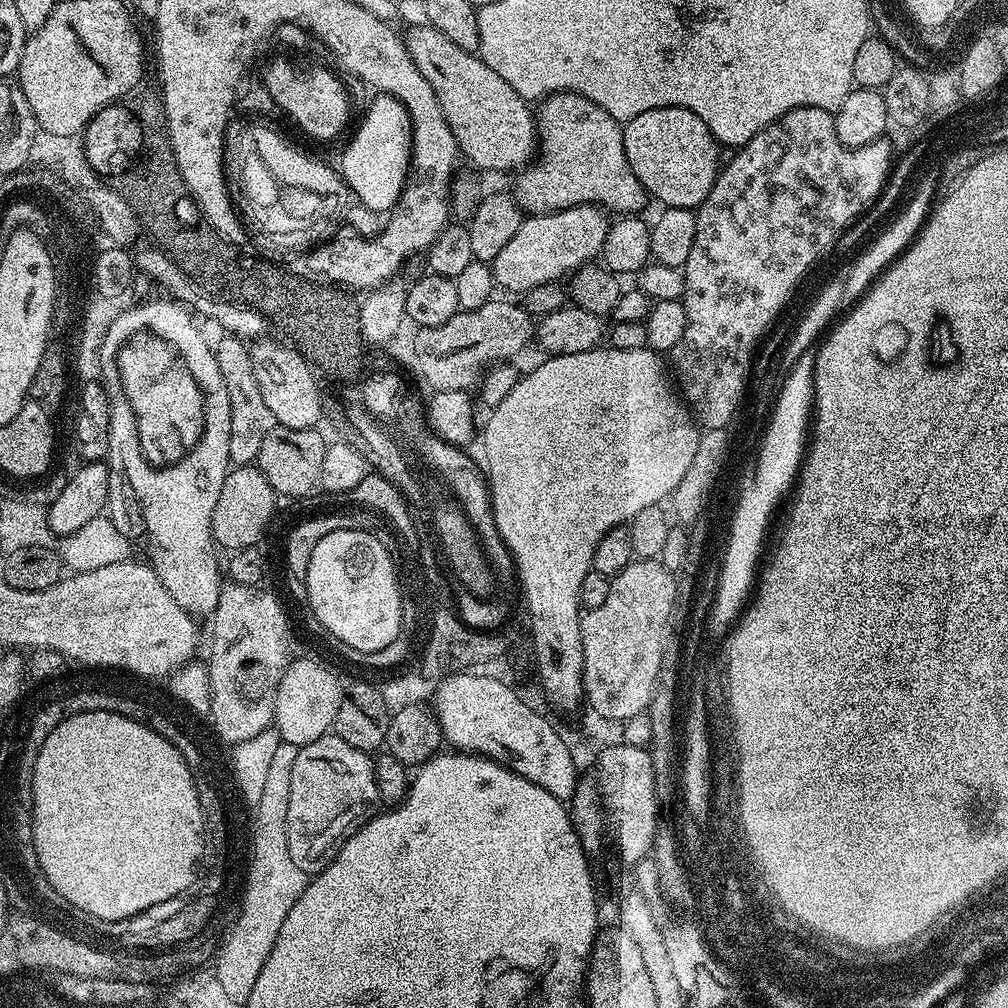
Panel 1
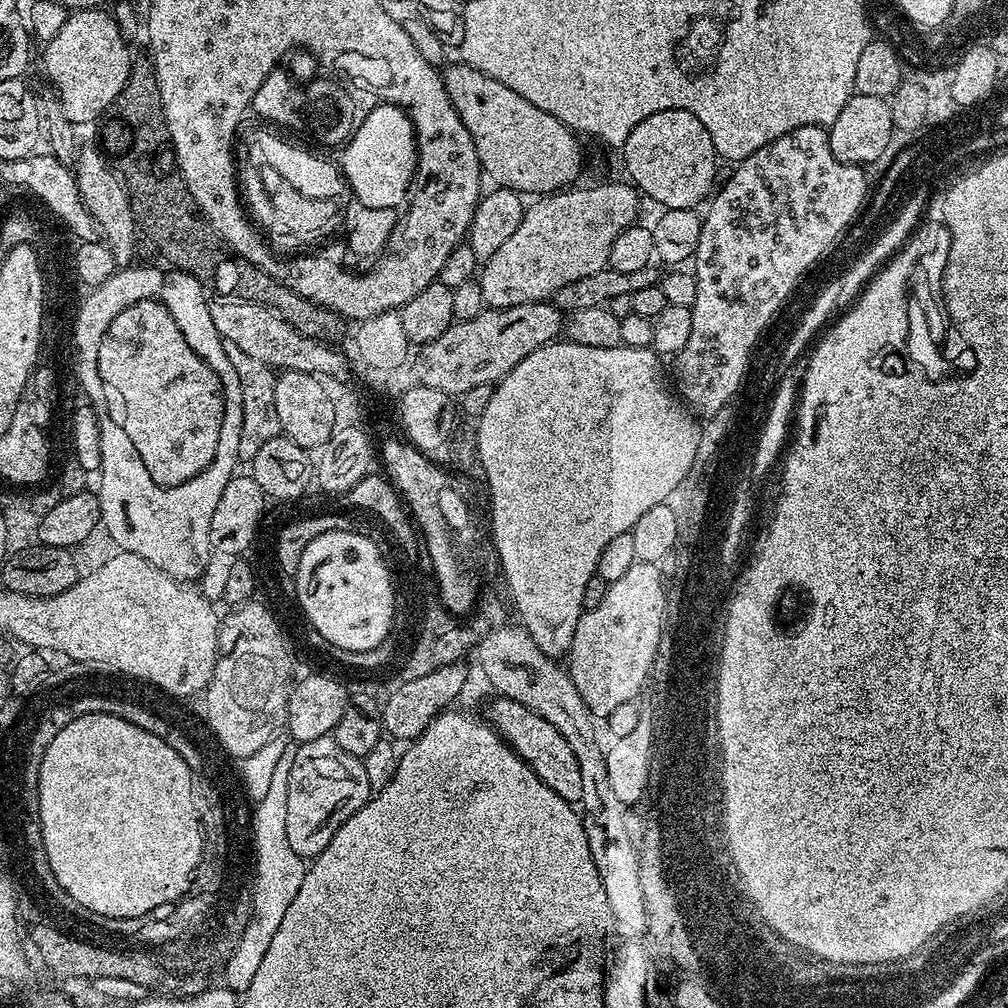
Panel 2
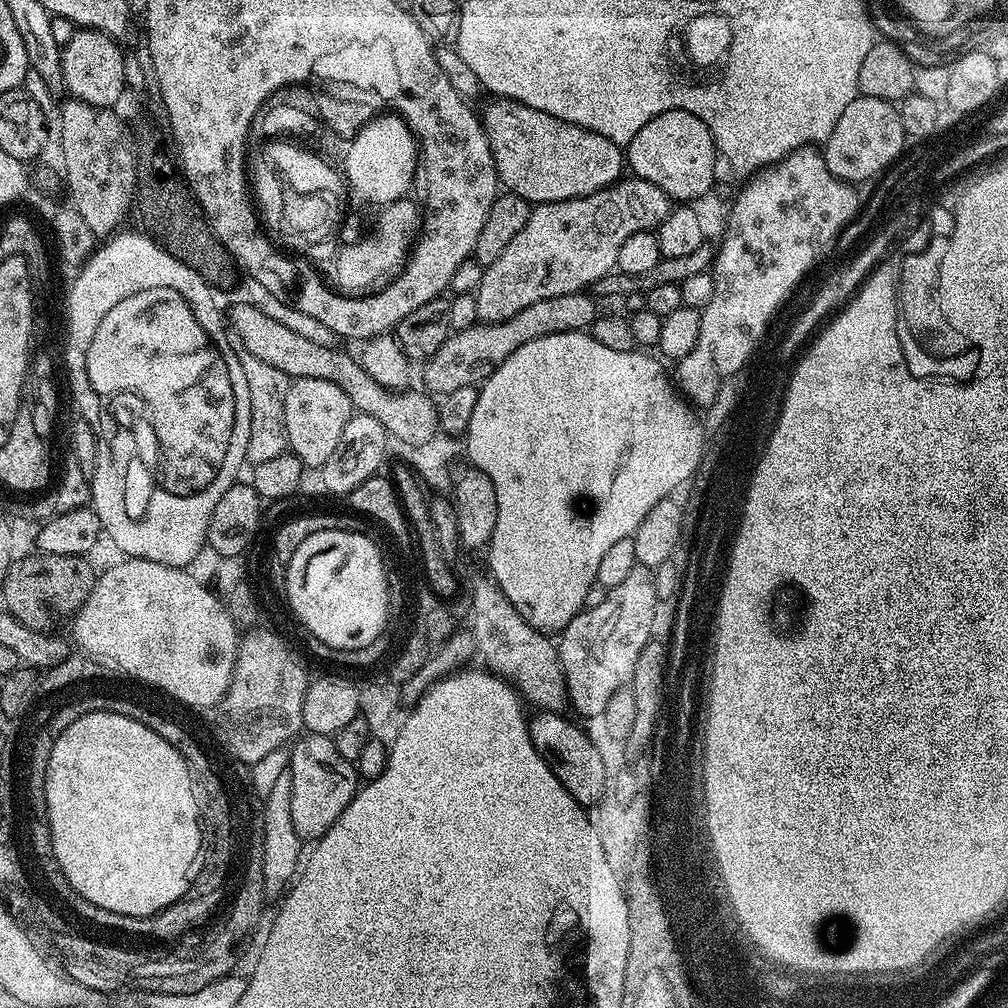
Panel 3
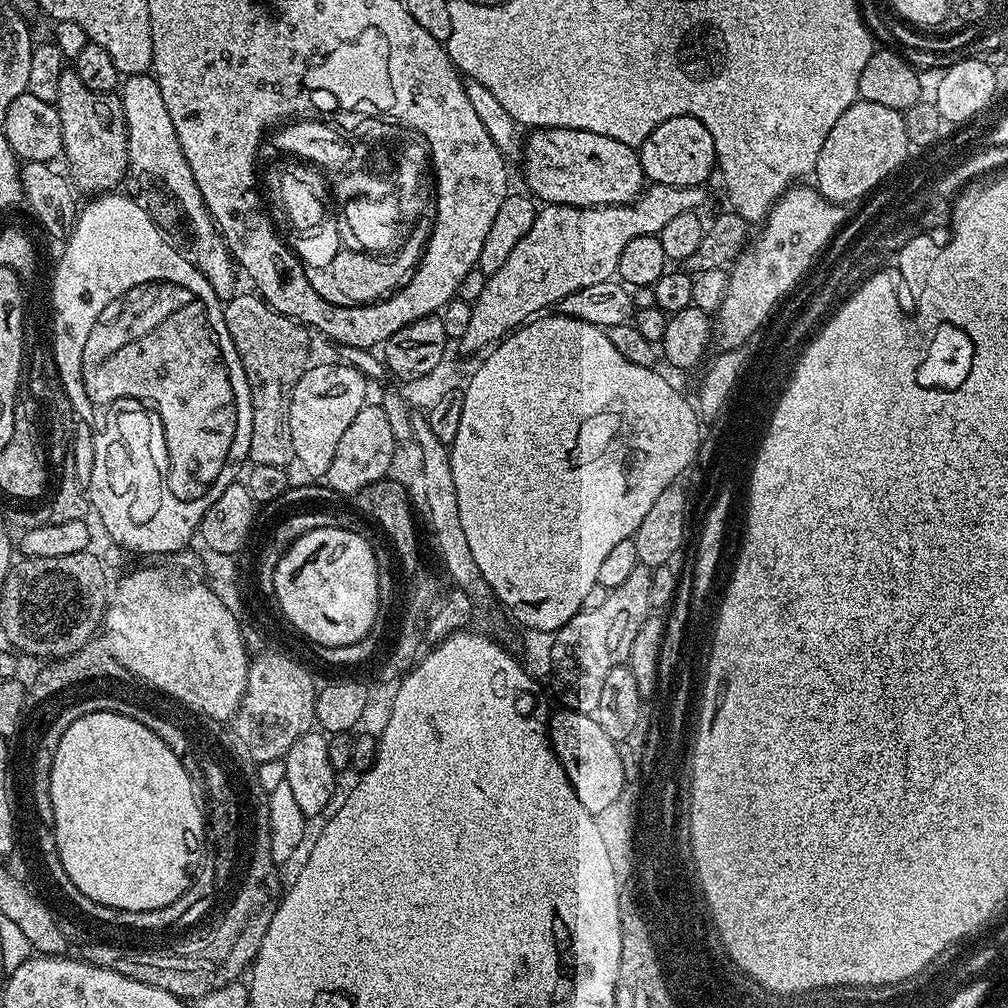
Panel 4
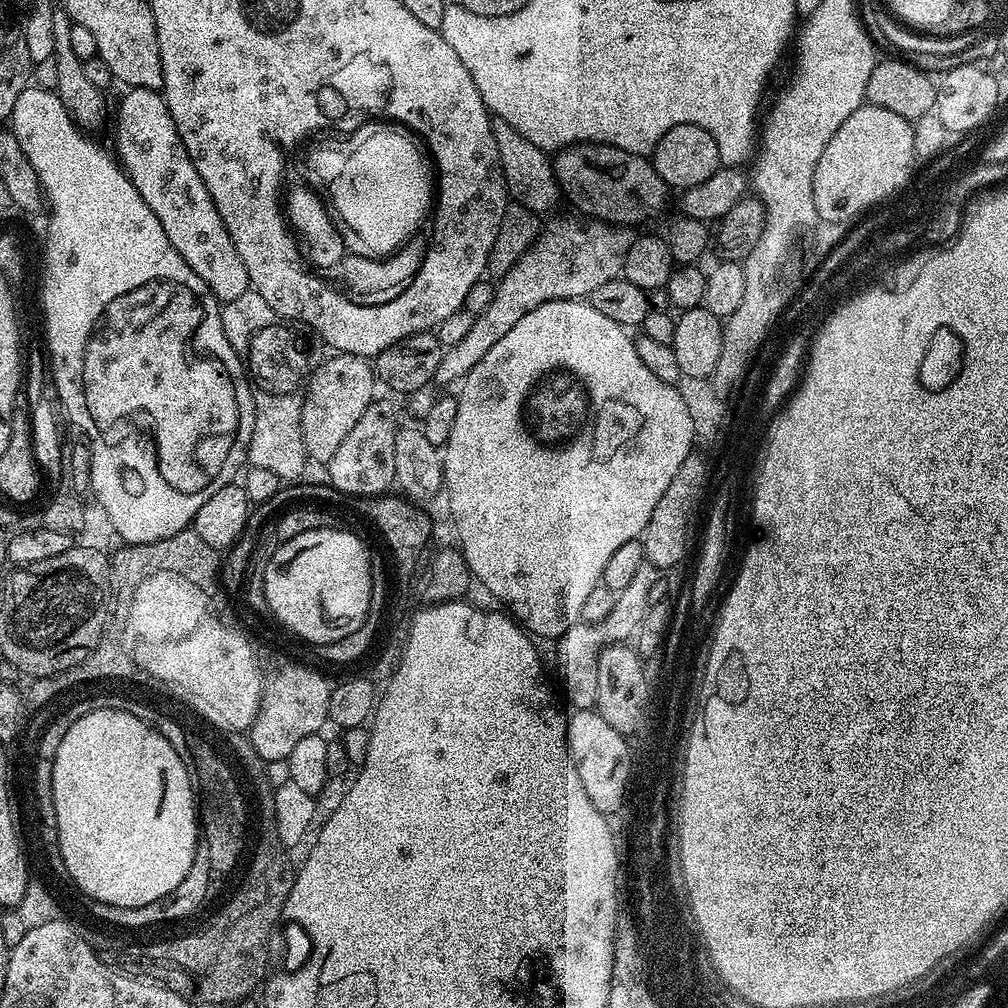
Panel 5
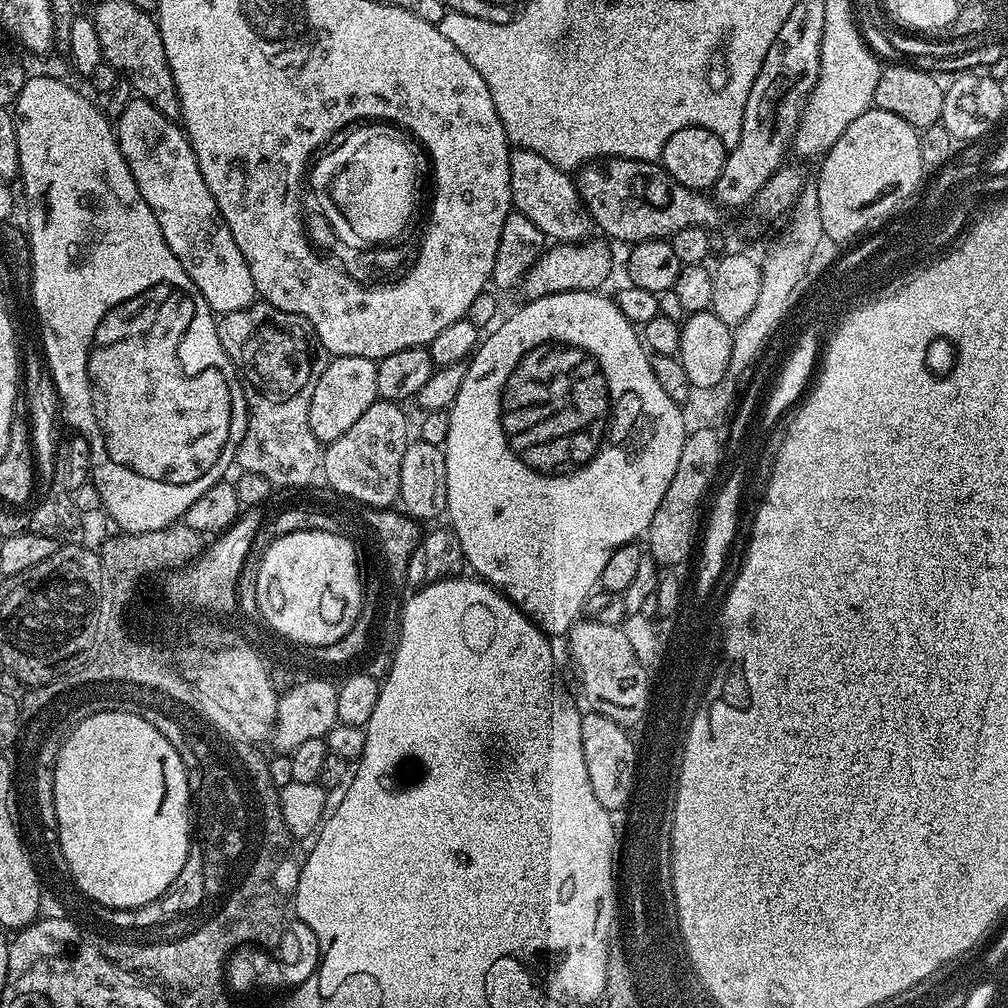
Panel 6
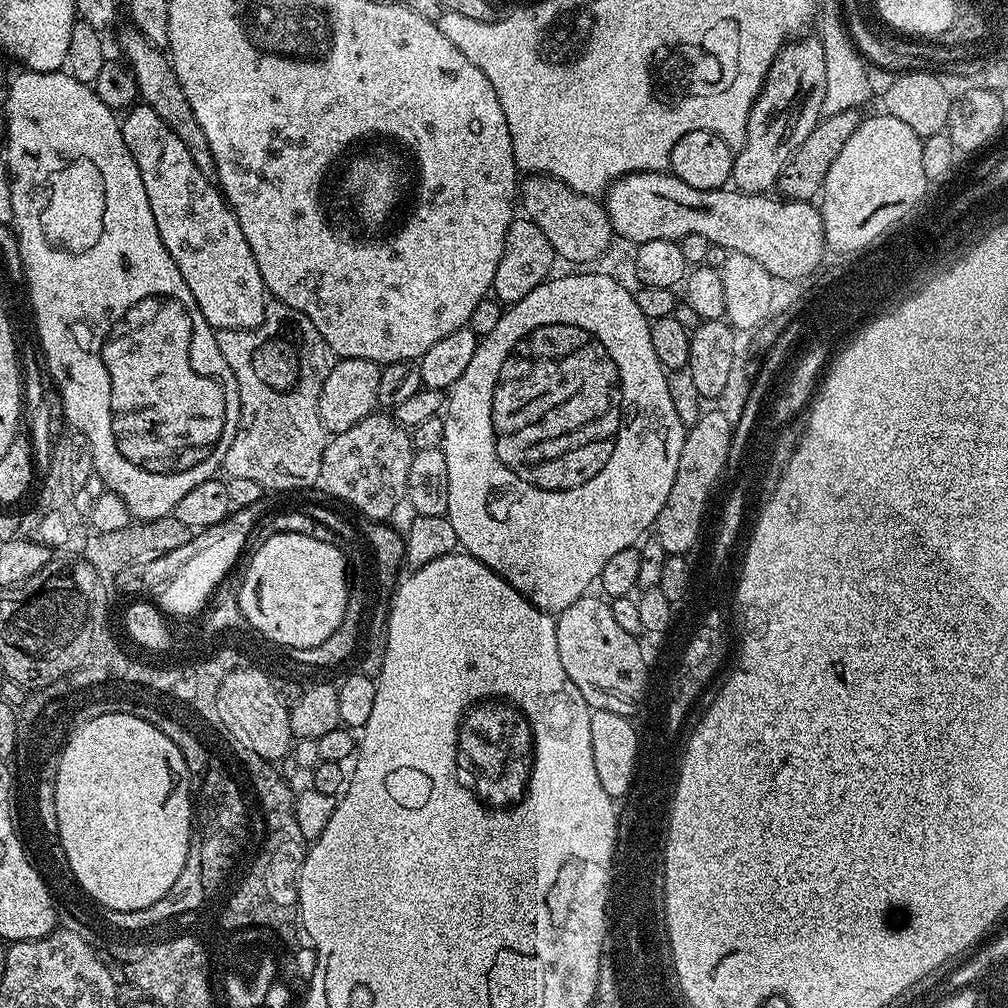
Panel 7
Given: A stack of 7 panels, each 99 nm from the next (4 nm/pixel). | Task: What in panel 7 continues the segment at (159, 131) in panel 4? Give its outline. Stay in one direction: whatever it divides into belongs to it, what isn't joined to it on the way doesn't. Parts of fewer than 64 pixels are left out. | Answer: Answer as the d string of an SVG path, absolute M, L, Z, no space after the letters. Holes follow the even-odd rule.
M143 102L127 109L123 113L122 138L138 166L138 174L142 174L142 186L146 186L146 198L150 201L150 211L154 213L154 226L158 226L158 234L170 254L174 258L174 266L182 270L182 278L186 286L190 286L190 294L194 294L194 302L198 302L198 310L202 310L202 318L214 330L242 330L253 328L262 322L264 306L270 297L262 282L262 274L258 274L258 262L254 262L254 254L250 250L250 242L246 242L246 234L242 234L242 226L238 226L238 217L232 213L223 191L198 166L194 166L194 158L190 158L190 150L186 150L186 142L150 110Z

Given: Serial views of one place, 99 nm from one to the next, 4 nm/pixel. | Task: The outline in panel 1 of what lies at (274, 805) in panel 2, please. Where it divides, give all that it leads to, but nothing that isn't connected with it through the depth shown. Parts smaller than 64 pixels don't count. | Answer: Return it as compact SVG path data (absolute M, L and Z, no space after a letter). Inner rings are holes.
M280 743L269 767L266 782L262 785L262 798L258 798L254 805L254 808L260 811L260 820L255 820L256 855L248 857L252 861L252 884L248 884L248 904L244 904L244 916L240 916L236 932L232 932L232 940L228 940L228 944L224 944L224 952L220 952L220 984L224 984L224 992L228 992L232 1000L250 998L254 981L262 971L262 966L266 966L266 958L270 958L274 942L278 942L278 930L282 930L286 914L290 914L294 902L298 902L310 879L309 873L294 866L294 858L290 858L286 842L290 773L294 770L294 758L298 758L299 753L300 748L297 745Z

